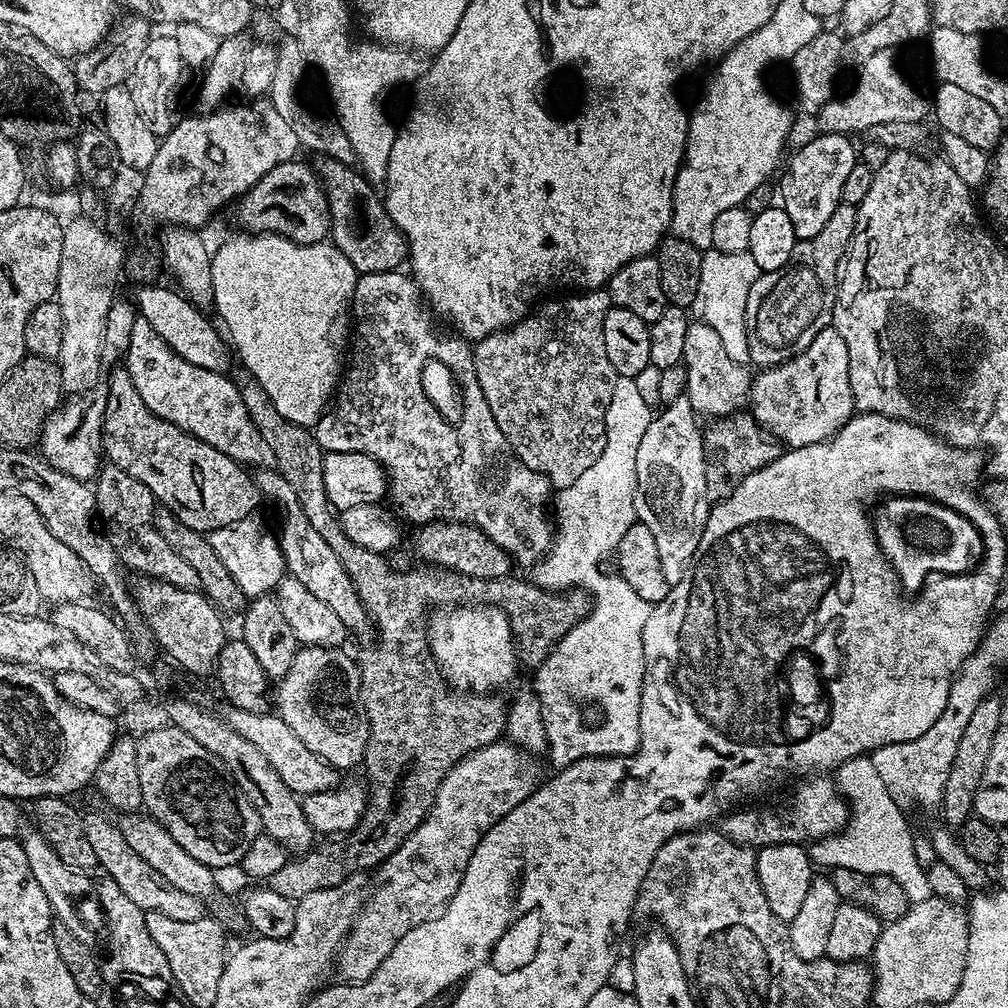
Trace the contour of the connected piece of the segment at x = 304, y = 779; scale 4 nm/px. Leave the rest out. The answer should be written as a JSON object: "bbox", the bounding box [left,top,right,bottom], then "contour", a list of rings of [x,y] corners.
{"bbox":[222,706,337,798],"contour":[[[231,706],[225,709],[225,712],[222,712],[224,723],[231,726],[242,738],[246,738],[246,742],[258,746],[258,750],[262,750],[264,757],[270,761],[270,766],[278,770],[278,778],[282,778],[282,782],[286,782],[286,786],[290,786],[290,790],[297,796],[315,798],[320,793],[337,787],[337,770],[308,750],[279,714],[250,714],[250,710],[238,710]]]}

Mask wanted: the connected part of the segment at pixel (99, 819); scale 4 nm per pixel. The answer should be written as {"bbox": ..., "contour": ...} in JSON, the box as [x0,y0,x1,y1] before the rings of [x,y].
{"bbox":[84,814,205,922],"contour":[[[88,814],[84,816],[84,829],[86,839],[94,850],[94,858],[103,875],[114,878],[119,888],[145,913],[166,914],[166,918],[174,918],[178,922],[194,922],[205,915],[205,905],[190,894],[182,894],[182,890],[170,886],[170,882],[166,882],[166,878],[162,878],[162,874],[154,870],[154,866],[142,862],[142,858],[138,858],[138,854],[130,850],[130,842],[126,842],[126,838],[115,823],[111,824],[104,816]]]}

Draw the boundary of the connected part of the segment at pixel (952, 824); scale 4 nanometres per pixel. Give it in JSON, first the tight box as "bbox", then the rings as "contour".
{"bbox":[940,694,1003,830],"contour":[[[993,694],[980,702],[974,710],[973,717],[970,718],[969,725],[963,730],[950,774],[947,776],[940,807],[940,814],[943,814],[945,820],[943,823],[949,829],[958,830],[973,813],[977,788],[981,784],[986,762],[989,761],[990,748],[993,746],[994,734],[998,730],[998,722],[1001,721],[1003,701],[997,698],[998,696]]]}

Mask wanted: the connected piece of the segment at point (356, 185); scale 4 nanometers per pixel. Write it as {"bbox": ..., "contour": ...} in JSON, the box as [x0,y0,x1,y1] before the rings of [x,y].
{"bbox":[314,156,408,273],"contour":[[[320,156],[314,167],[332,215],[331,243],[339,252],[346,254],[346,258],[350,258],[357,273],[397,271],[401,267],[400,263],[403,265],[407,261],[408,244],[391,222],[385,223],[384,232],[380,232],[380,219],[383,221],[386,213],[381,197],[368,177],[355,167],[329,156]]]}

